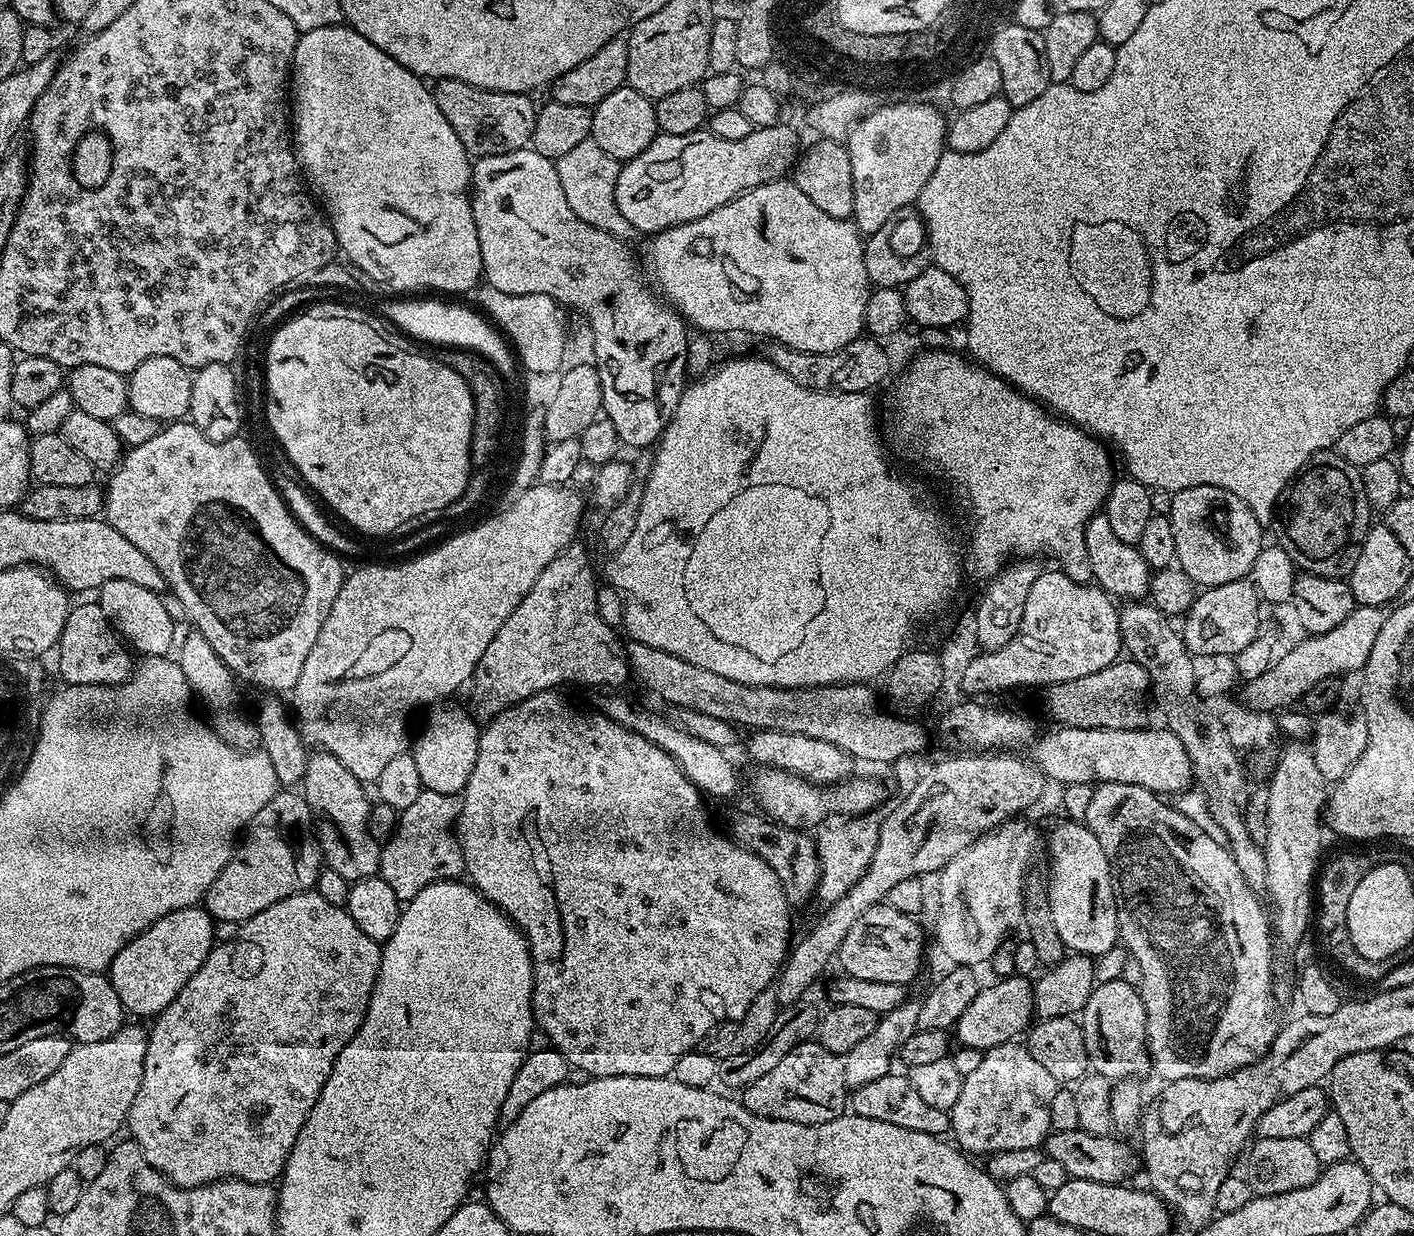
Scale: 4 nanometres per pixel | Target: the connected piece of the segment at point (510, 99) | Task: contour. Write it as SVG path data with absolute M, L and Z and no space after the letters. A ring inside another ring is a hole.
M461 80L435 81L434 95L438 110L442 110L446 122L454 126L454 134L458 134L458 142L462 142L469 157L510 154L531 145L538 111L537 105L532 105L531 95L476 88Z

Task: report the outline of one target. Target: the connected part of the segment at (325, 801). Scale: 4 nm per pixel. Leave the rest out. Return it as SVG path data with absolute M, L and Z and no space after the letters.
M316 750L309 755L302 781L302 795L309 808L313 810L324 808L325 818L340 827L340 832L344 835L345 840L344 848L352 860L344 860L341 864L337 863L335 870L349 882L377 875L380 870L381 845L370 834L367 815L356 809L365 807L364 788L365 785L361 780L354 774L350 774L350 770L346 770L346 766L342 766L342 762L338 762L330 753Z

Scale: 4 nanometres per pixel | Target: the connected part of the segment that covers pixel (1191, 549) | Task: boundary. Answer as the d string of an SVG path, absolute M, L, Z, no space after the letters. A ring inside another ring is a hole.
M1194 486L1175 493L1171 500L1170 519L1174 526L1176 564L1191 578L1193 585L1213 588L1226 582L1245 579L1251 573L1255 559L1262 549L1260 542L1262 525L1258 522L1258 518L1254 518L1246 502L1242 502L1242 498L1234 498L1234 494L1218 486Z

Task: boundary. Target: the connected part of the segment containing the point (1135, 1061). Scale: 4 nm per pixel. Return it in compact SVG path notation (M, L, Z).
M1124 978L1097 984L1084 1007L1082 1027L1088 1062L1093 1073L1104 1075L1115 1082L1141 1078L1153 1071L1154 1065L1148 1051L1146 1006L1137 985Z

